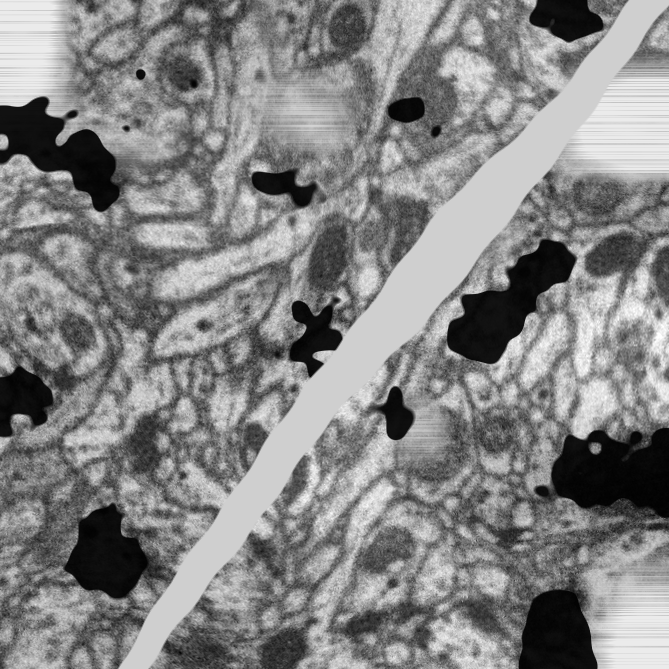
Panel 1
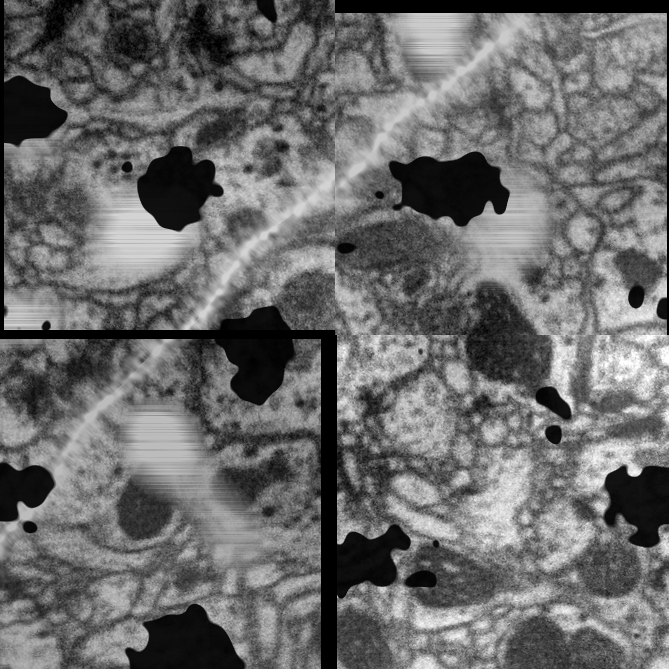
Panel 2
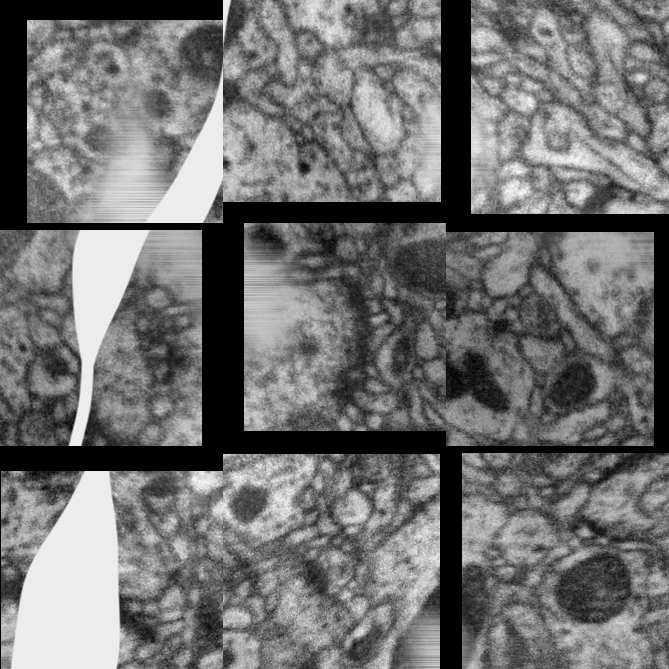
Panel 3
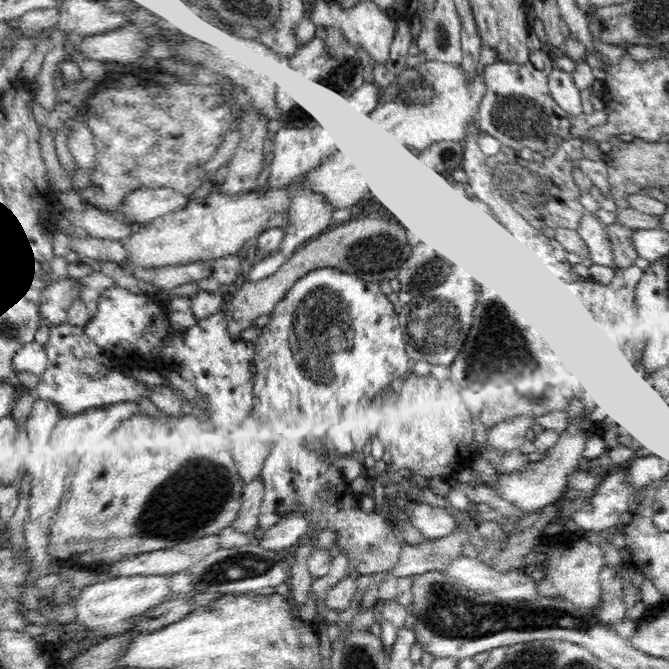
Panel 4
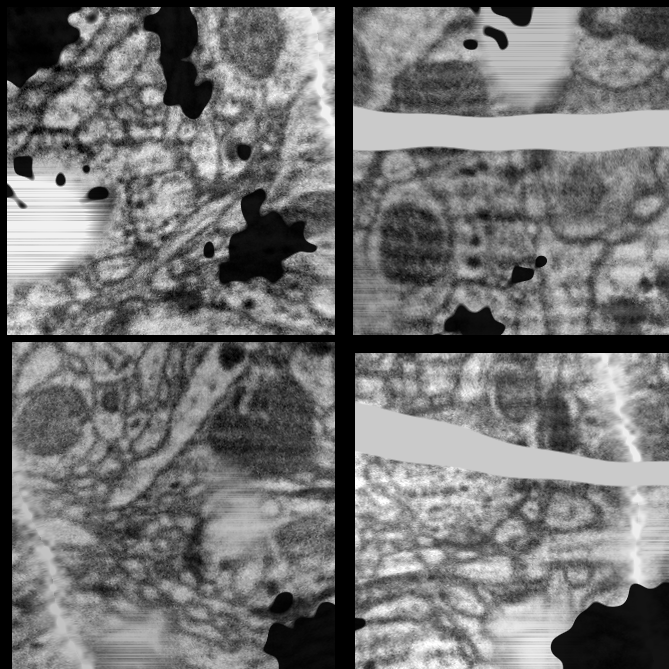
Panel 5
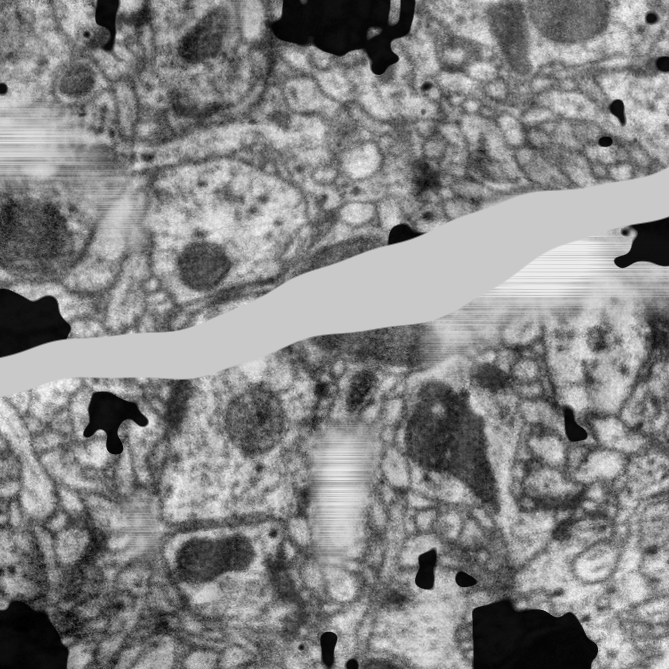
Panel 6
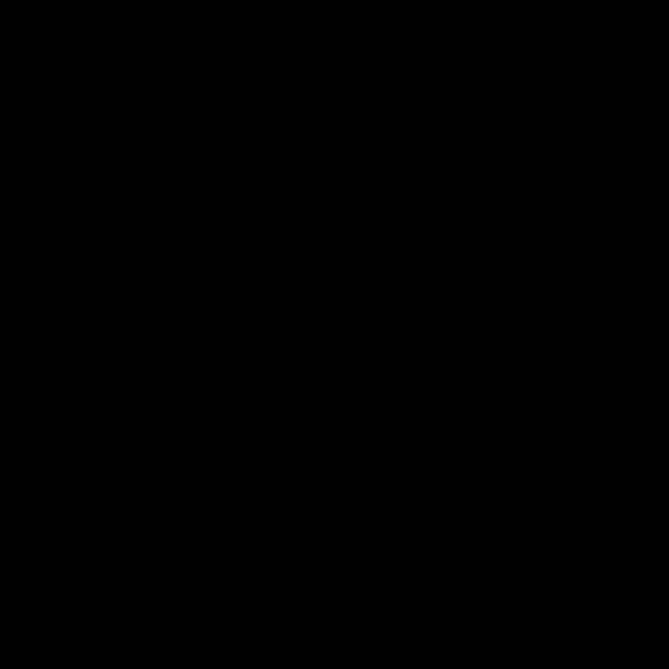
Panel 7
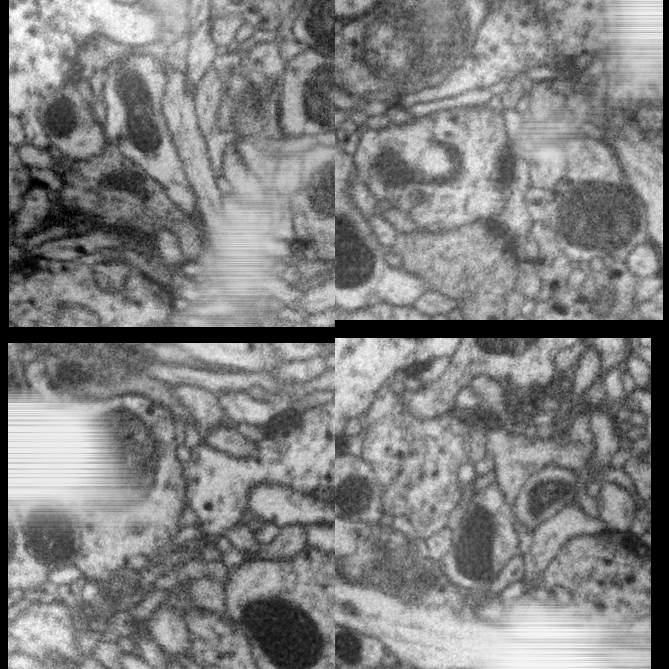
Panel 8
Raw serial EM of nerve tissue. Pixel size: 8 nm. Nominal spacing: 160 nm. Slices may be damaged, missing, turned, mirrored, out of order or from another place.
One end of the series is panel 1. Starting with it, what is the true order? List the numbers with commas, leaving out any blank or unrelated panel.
1, 5, 8, 4, 2, 6, 3

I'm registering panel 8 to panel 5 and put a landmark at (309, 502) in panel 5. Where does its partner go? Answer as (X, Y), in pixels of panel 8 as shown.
(61, 267)

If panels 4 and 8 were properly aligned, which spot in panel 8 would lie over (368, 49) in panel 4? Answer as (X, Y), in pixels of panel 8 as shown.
(442, 533)

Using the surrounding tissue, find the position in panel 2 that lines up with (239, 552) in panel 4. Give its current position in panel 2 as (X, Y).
(198, 554)

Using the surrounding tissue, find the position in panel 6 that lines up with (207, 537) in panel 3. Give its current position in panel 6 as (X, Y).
(159, 568)

